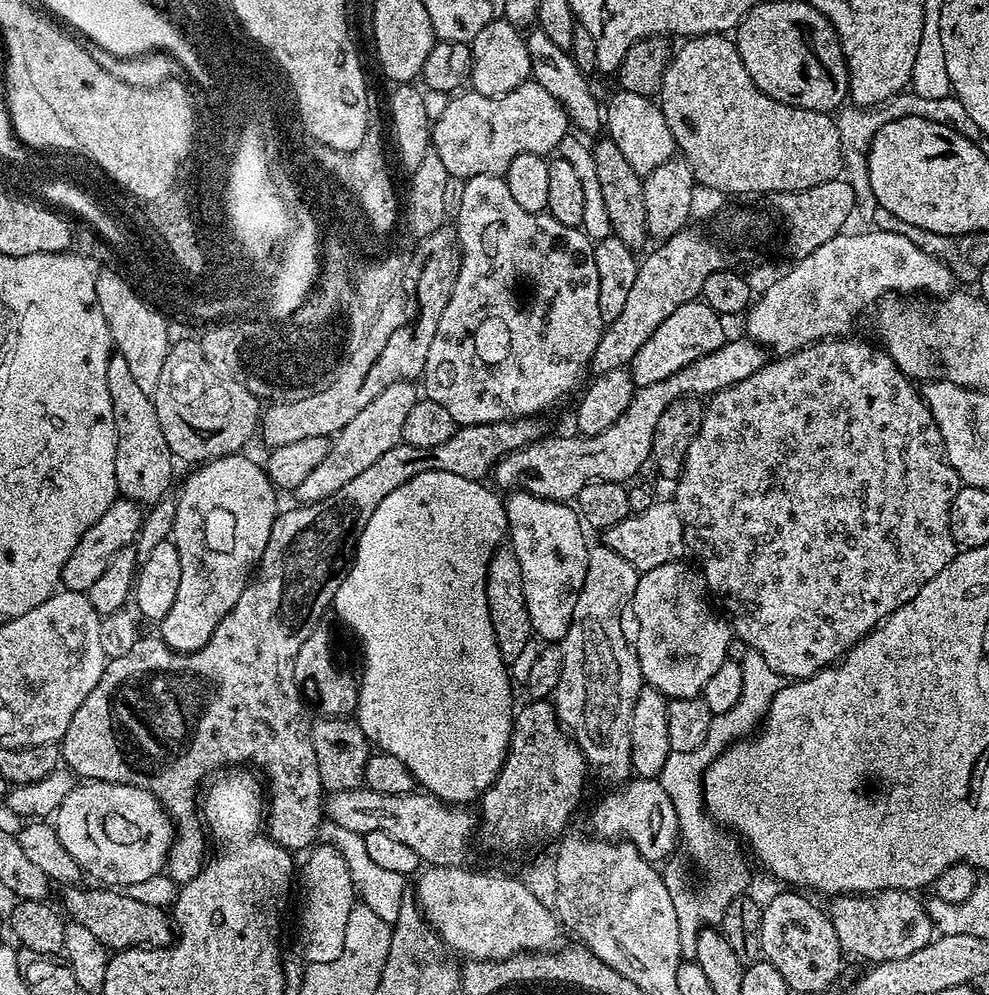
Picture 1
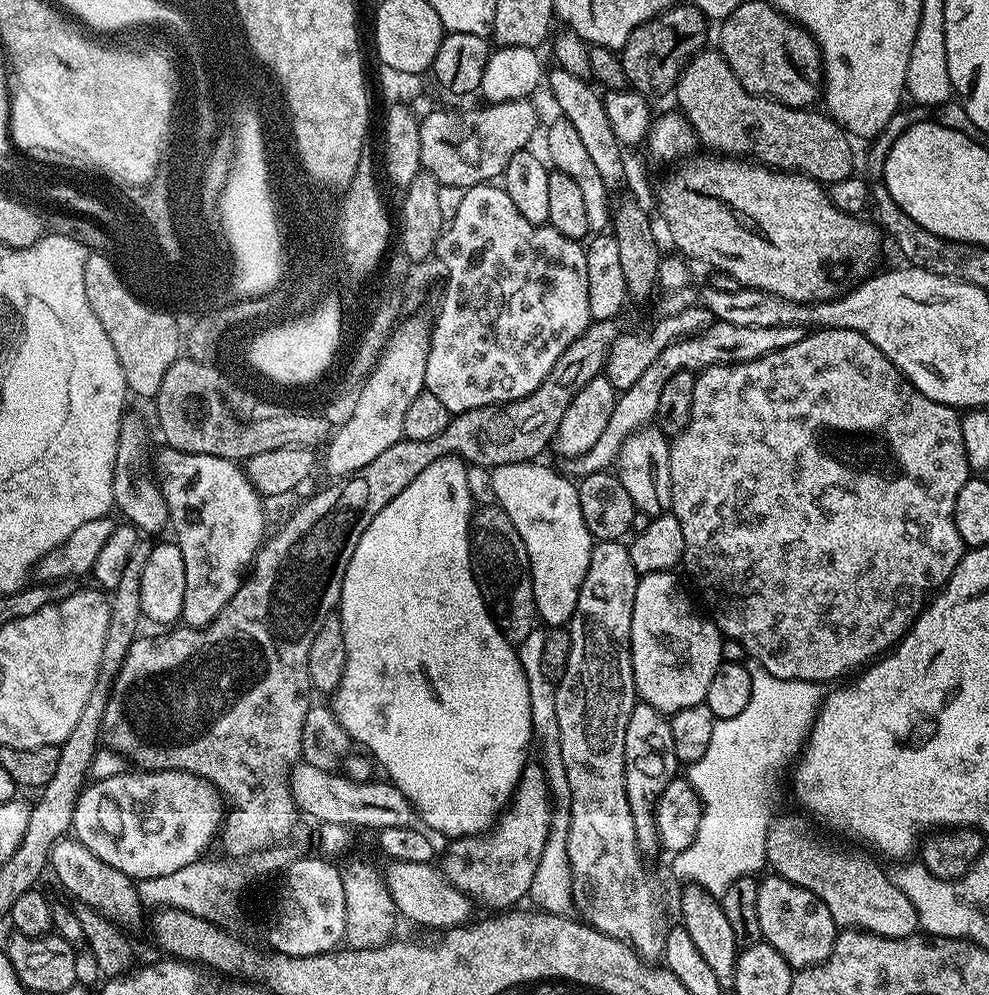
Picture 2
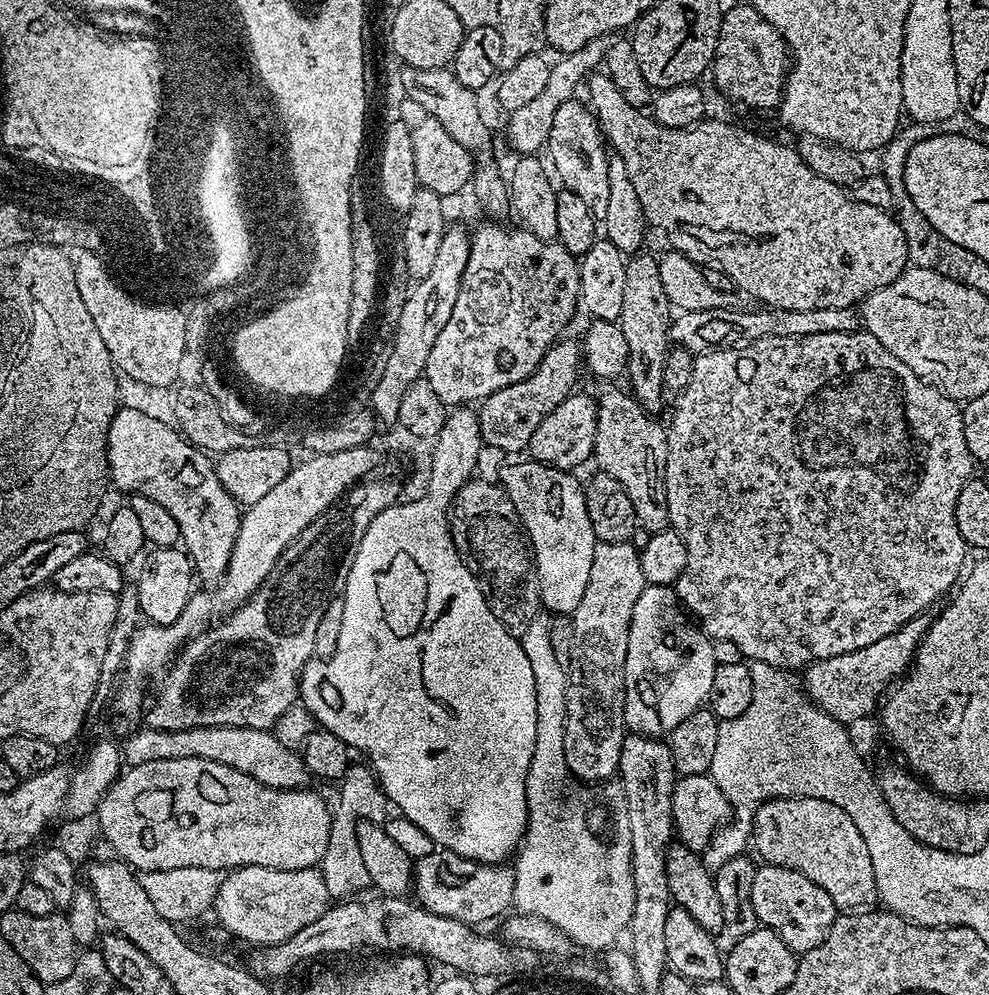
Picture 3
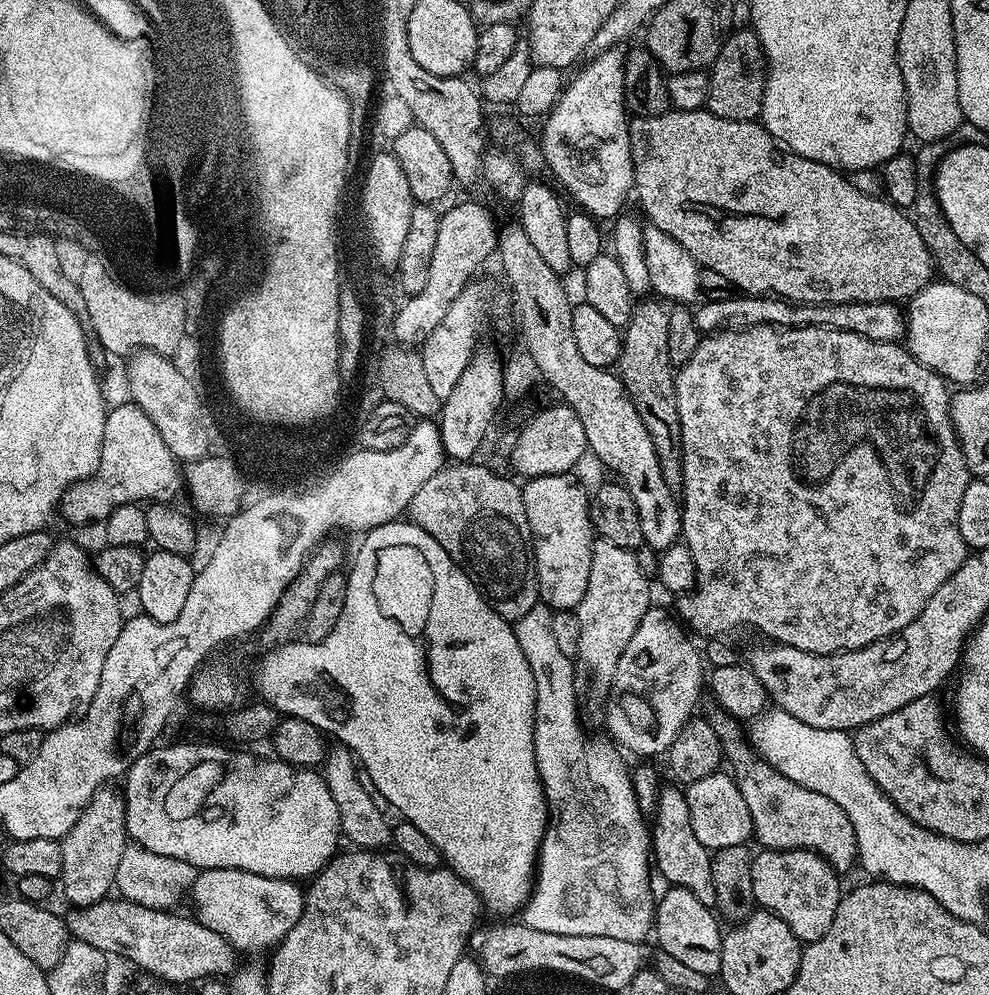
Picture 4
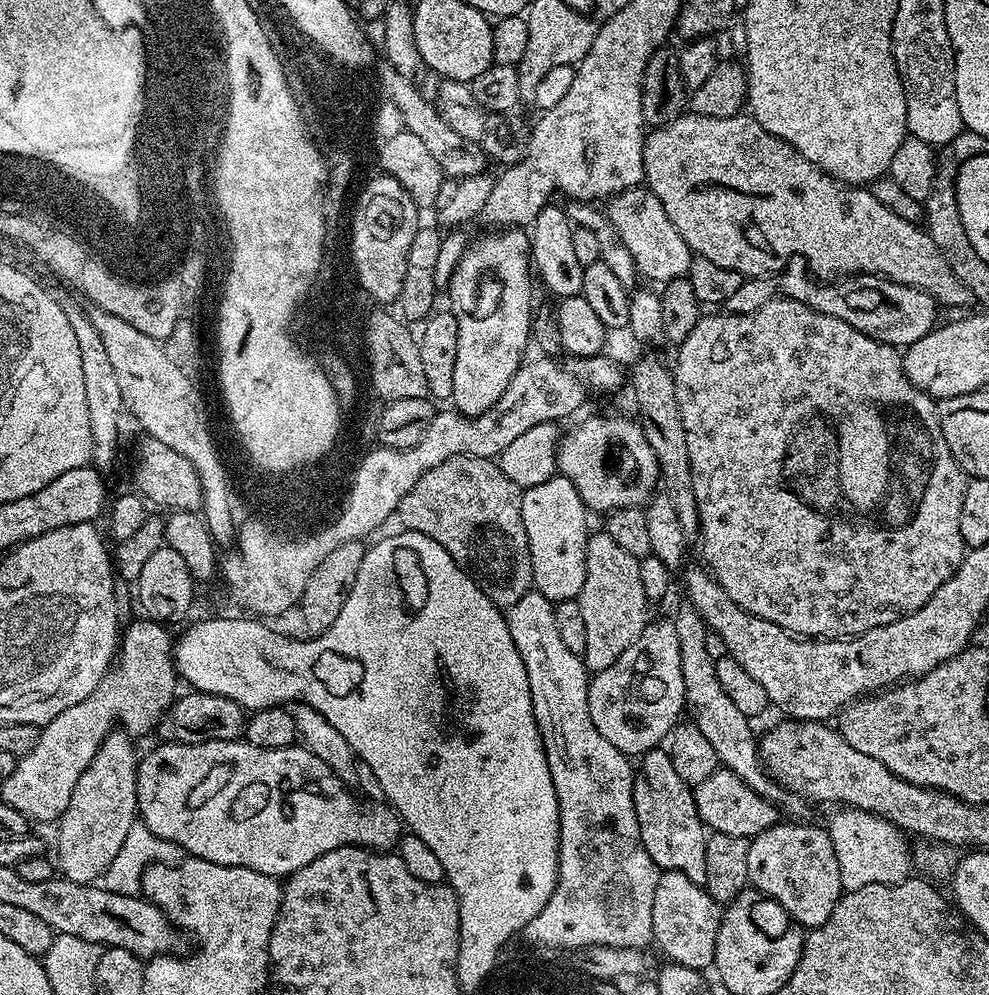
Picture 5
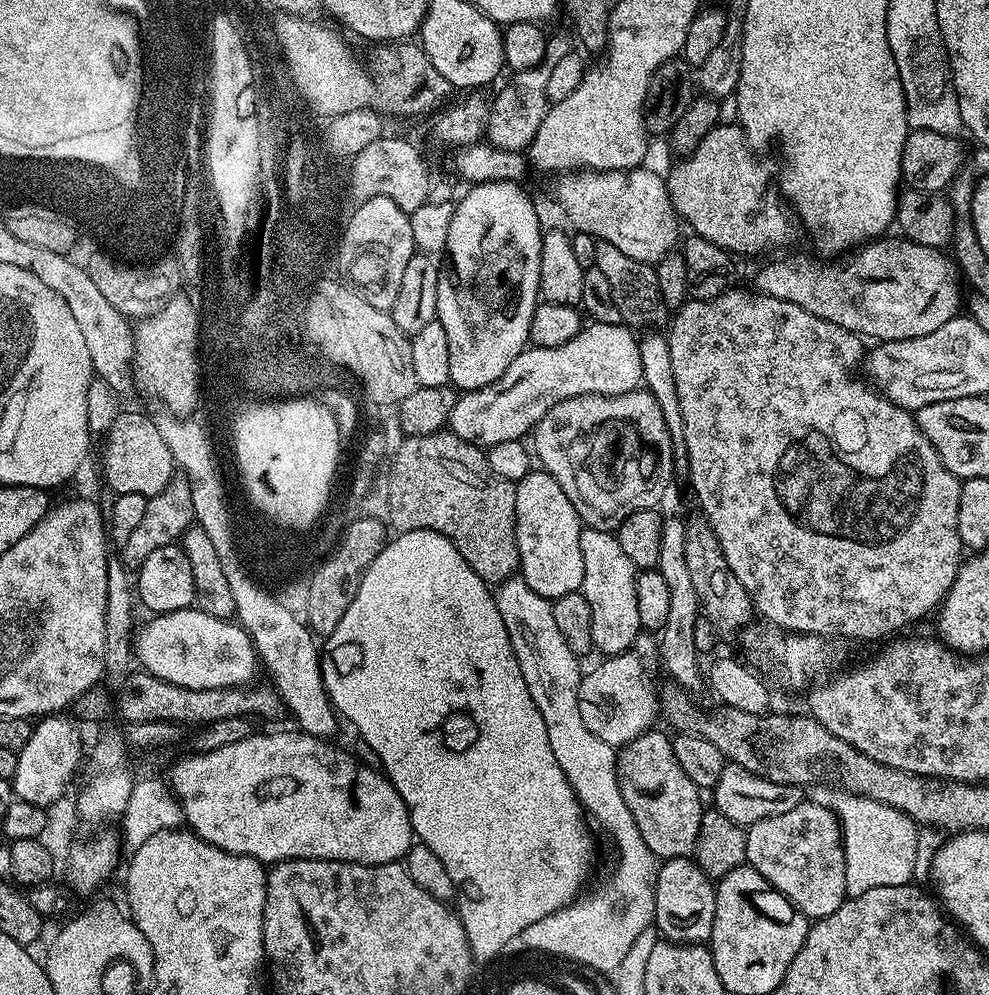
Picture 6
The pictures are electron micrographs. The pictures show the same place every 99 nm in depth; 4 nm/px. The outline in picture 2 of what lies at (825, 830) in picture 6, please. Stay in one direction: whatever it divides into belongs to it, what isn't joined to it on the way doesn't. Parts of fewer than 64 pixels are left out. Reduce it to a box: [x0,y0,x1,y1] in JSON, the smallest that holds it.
[758,874,838,970]

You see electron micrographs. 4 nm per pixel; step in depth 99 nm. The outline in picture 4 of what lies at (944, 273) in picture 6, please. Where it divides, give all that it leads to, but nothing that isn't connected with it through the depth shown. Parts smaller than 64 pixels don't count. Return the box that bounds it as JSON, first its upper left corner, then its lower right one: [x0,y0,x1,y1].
[692,294,902,342]

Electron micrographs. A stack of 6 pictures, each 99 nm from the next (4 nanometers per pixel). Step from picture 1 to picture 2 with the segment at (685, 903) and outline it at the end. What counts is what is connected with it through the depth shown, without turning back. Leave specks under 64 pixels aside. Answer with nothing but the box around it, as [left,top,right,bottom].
[671,666,826,898]

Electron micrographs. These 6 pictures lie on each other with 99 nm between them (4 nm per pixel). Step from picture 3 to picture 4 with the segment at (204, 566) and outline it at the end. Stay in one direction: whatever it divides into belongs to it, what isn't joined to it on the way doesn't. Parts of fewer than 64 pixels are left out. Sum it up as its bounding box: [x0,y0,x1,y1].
[62,402,185,524]

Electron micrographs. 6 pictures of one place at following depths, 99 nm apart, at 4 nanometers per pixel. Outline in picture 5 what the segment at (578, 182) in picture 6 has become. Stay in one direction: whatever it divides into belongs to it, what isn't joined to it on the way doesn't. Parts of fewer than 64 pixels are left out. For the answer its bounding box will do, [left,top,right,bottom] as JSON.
[606,187,694,286]

